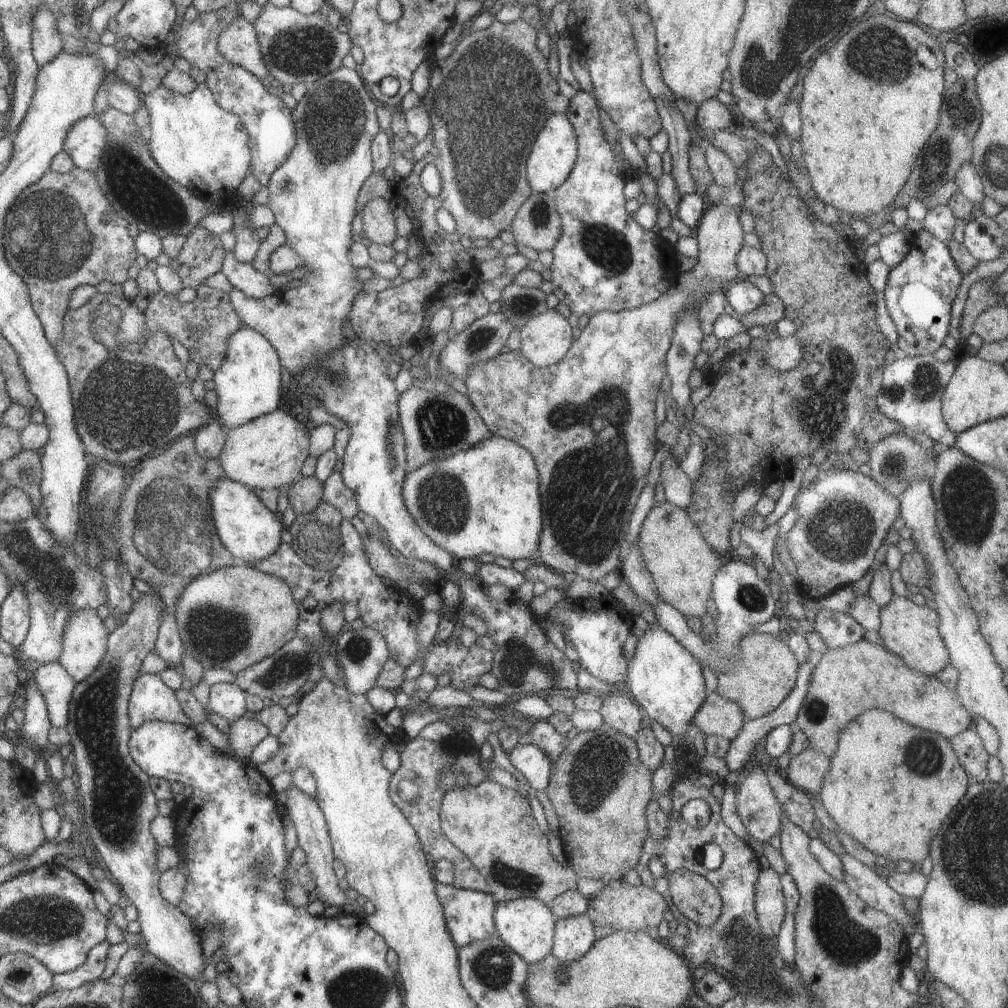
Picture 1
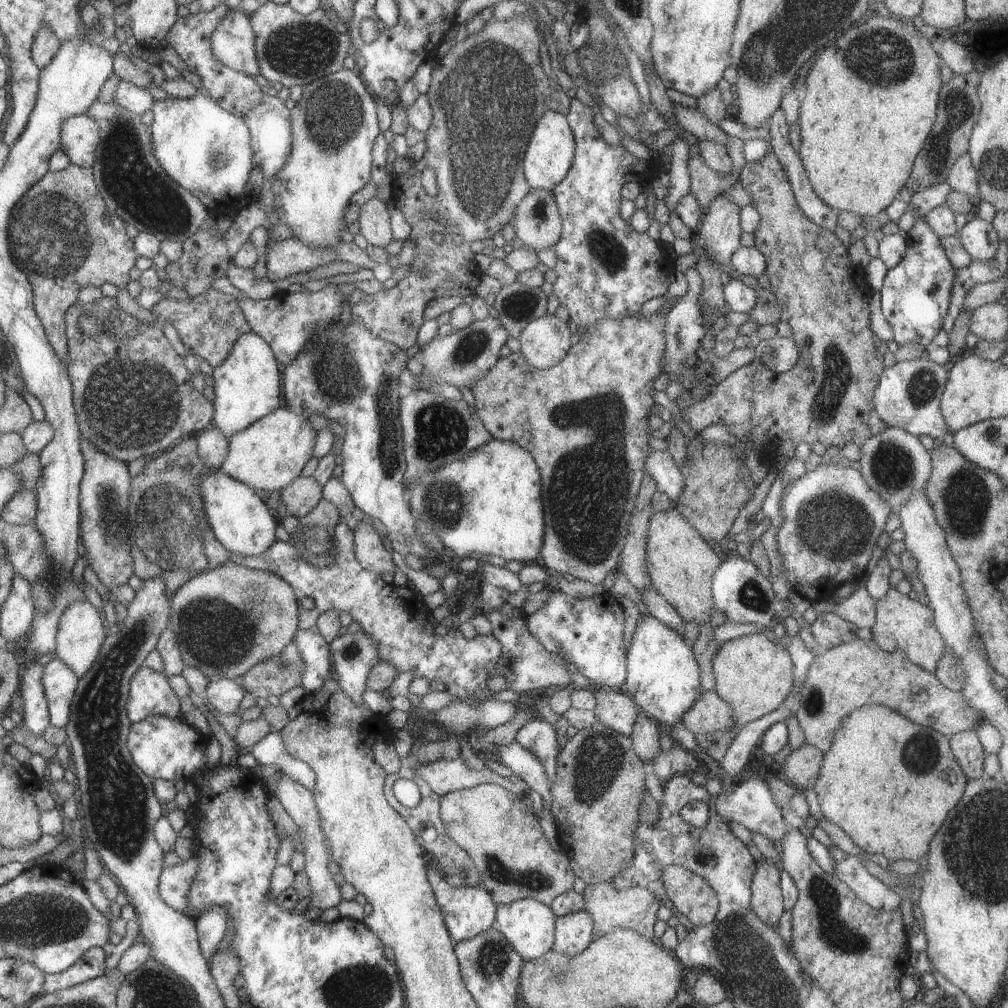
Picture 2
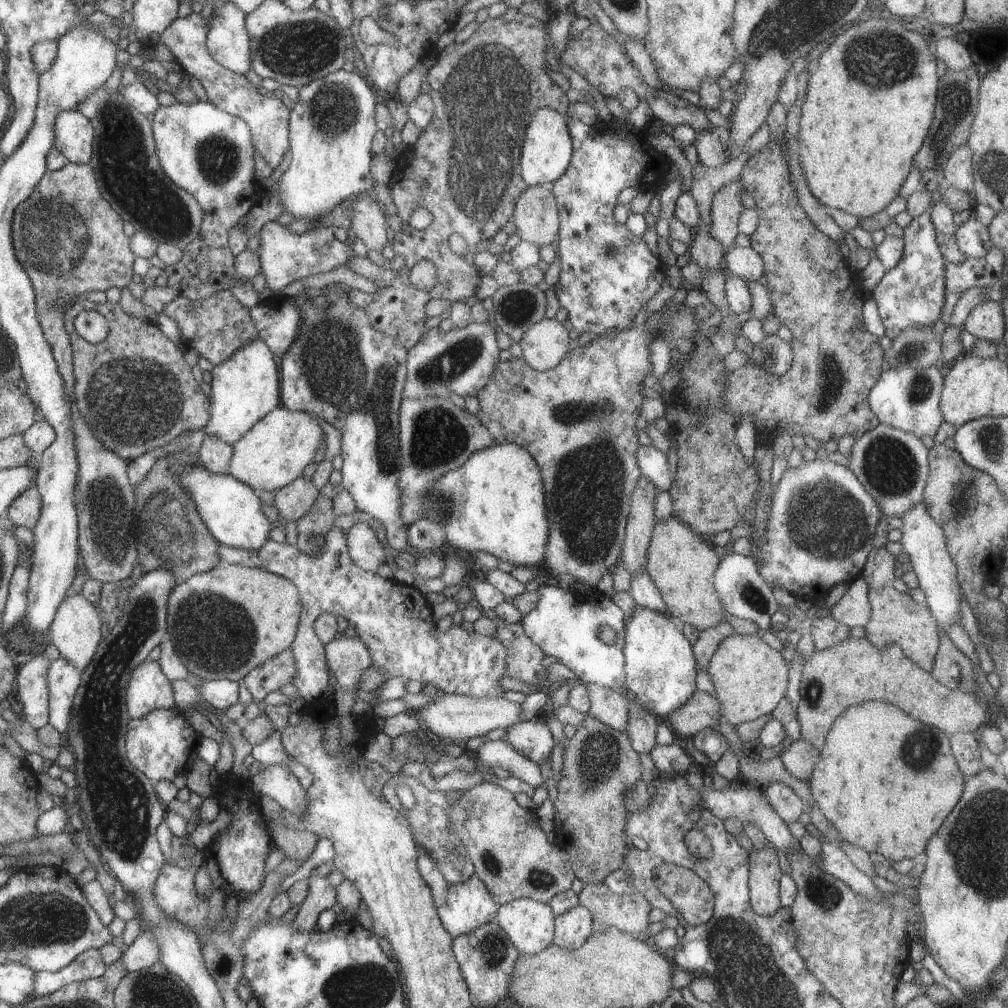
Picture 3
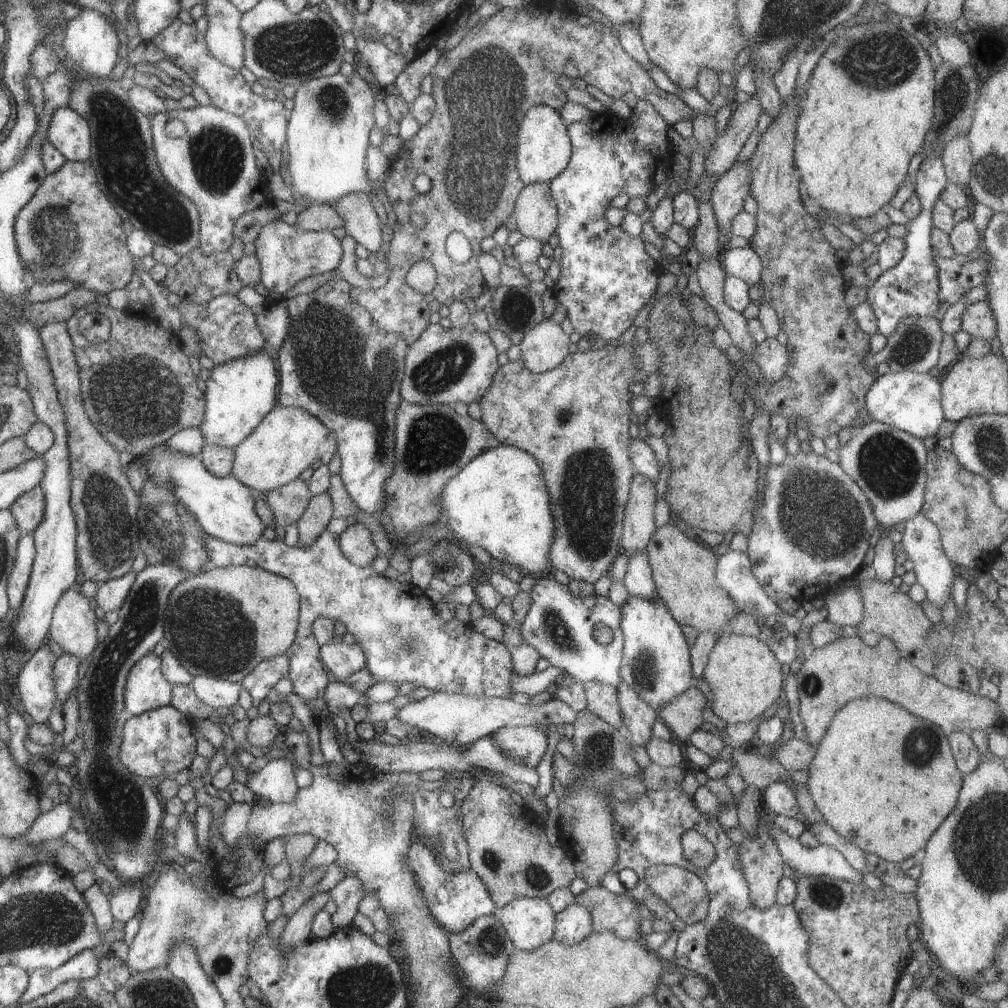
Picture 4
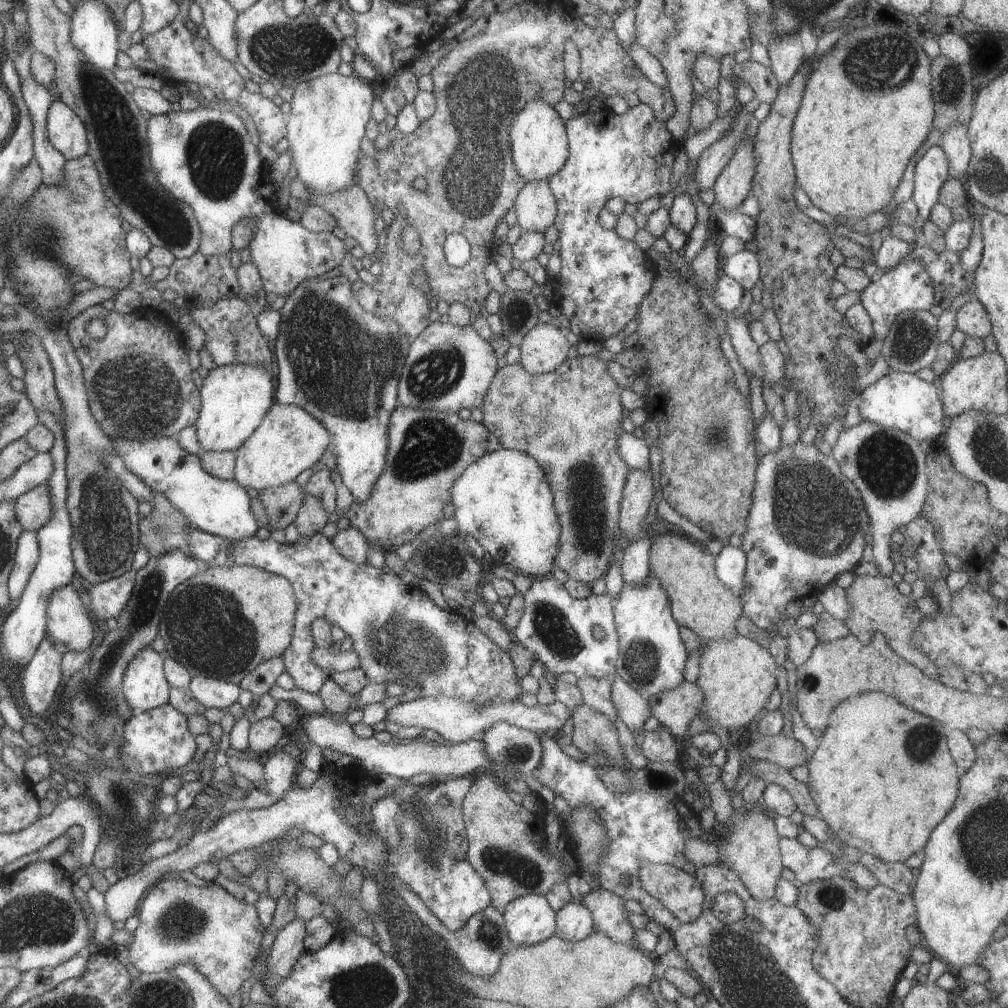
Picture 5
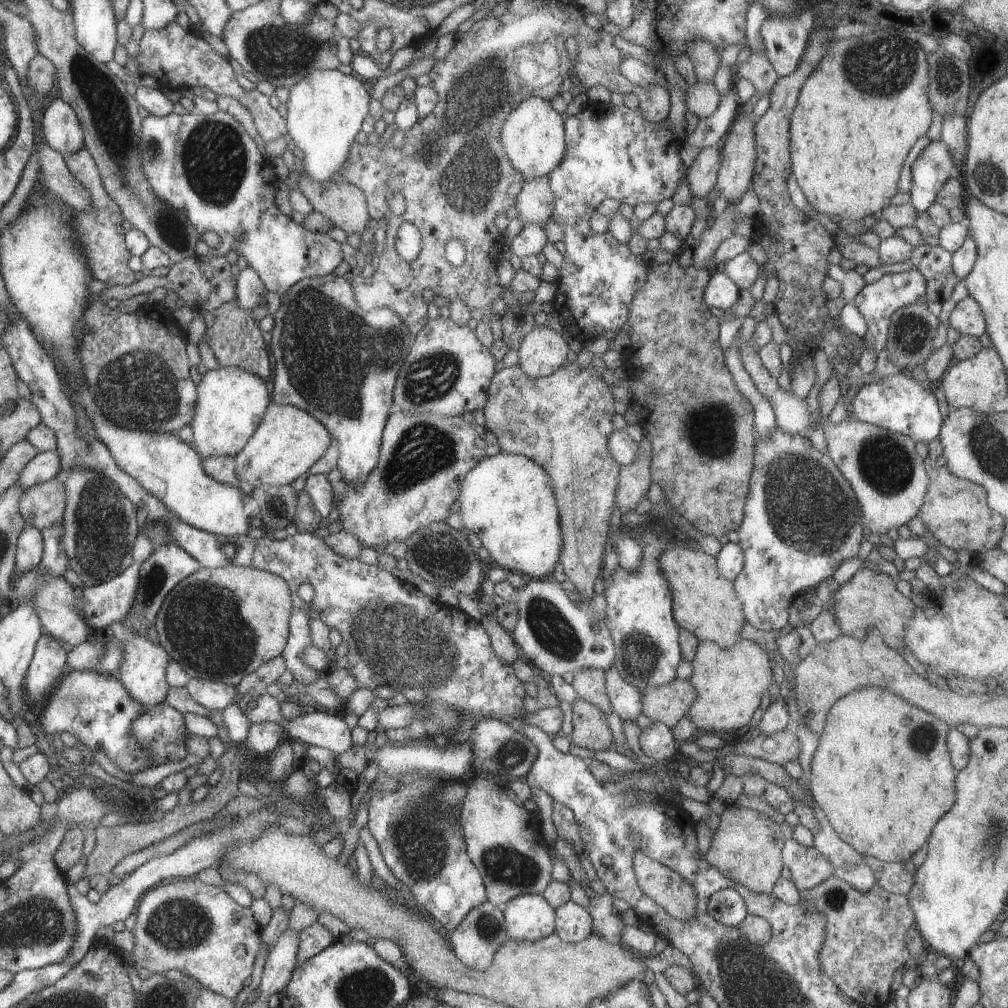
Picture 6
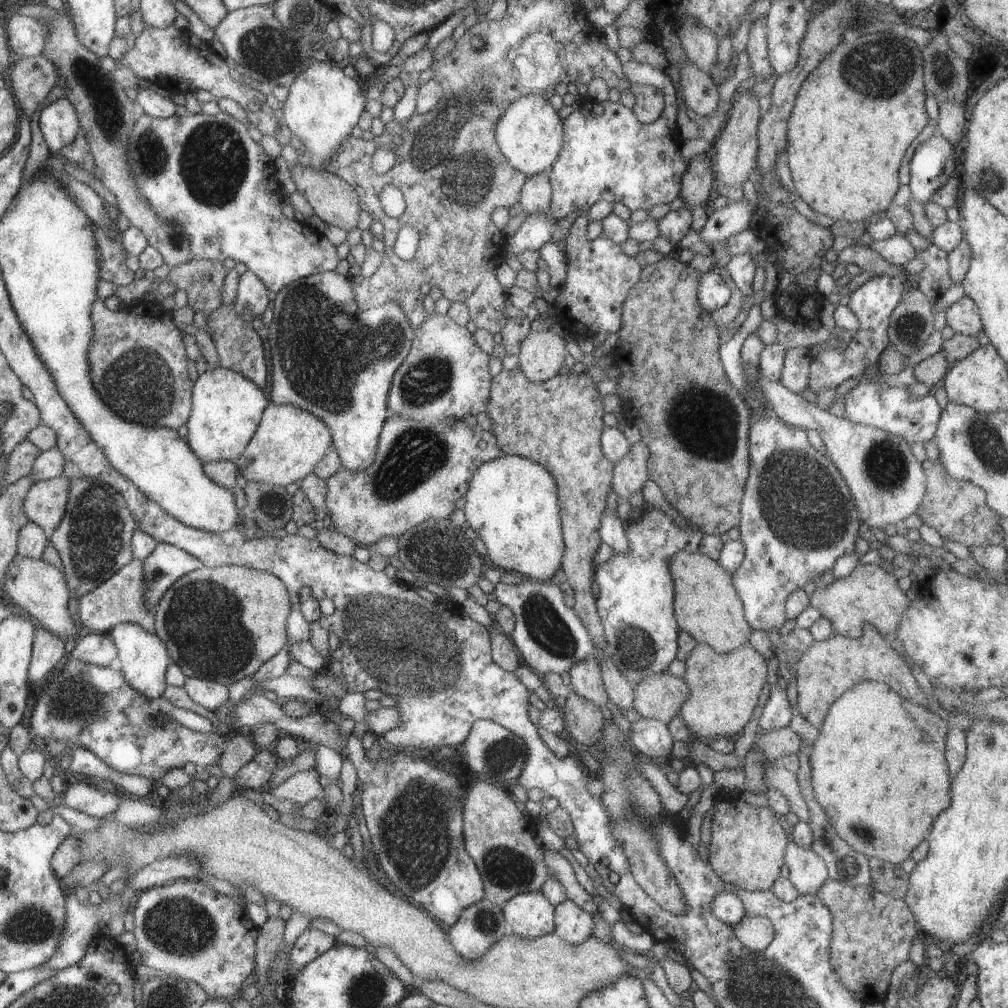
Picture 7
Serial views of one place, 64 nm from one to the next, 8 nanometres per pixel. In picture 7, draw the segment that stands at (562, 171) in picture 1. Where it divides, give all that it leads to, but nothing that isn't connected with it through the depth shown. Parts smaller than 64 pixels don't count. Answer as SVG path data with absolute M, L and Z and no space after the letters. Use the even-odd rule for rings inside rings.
M521 96L507 106L495 124L495 142L505 159L526 178L546 171L555 162L563 144L562 126L557 112L541 96Z

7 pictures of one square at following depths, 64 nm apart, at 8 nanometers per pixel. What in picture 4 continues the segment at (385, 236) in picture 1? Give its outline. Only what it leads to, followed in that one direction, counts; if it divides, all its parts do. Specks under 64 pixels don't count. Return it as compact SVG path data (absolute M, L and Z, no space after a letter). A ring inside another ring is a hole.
M361 192L343 196L331 204L338 216L344 221L346 234L363 246L368 253L377 253L383 249L382 226L373 210L369 198Z

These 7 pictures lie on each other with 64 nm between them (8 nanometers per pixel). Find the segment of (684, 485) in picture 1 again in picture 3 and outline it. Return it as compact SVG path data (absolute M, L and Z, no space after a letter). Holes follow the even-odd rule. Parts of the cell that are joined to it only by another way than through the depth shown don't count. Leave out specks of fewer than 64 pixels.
M639 446L635 459L643 477L660 491L669 491L676 480L674 472L667 466L666 454L651 446Z

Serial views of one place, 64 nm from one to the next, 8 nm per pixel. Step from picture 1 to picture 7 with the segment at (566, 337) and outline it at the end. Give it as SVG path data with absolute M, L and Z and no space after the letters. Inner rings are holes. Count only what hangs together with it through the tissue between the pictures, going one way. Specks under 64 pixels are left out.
M545 330L531 331L521 341L517 353L518 369L523 376L533 384L553 378L568 354L563 342L564 339L557 334Z

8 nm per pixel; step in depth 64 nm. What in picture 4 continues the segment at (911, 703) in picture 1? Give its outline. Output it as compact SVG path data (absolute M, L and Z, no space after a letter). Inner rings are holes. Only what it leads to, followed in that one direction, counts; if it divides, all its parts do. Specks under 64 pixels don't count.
M857 636L851 638L838 637L834 642L826 646L814 649L811 648L801 668L797 670L796 678L797 695L799 695L799 717L804 727L804 736L809 745L816 748L822 742L825 730L831 722L835 712L839 711L851 700L865 699L869 696L885 698L901 708L905 708L912 716L918 717L923 721L935 724L943 732L960 731L969 734L974 730L984 730L988 727L1002 726L1005 721L1002 720L1000 709L997 704L989 698L981 697L977 693L972 694L950 687L945 687L933 676L926 676L920 672L913 664L910 664L905 658L899 655L891 640L880 639L879 643L870 648L864 644Z

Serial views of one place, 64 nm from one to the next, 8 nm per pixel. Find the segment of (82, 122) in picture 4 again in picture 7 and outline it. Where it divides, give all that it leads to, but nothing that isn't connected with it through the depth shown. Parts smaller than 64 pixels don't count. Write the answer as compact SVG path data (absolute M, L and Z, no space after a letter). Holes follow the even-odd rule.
M64 98L47 104L39 114L39 129L48 152L53 155L72 144L80 125L72 105Z

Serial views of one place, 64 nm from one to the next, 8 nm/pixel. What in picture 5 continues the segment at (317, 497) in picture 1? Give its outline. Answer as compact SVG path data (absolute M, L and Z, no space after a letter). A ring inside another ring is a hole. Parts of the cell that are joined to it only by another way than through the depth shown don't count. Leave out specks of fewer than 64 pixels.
M294 481L258 492L259 500L268 518L268 528L285 529L295 522L305 492Z

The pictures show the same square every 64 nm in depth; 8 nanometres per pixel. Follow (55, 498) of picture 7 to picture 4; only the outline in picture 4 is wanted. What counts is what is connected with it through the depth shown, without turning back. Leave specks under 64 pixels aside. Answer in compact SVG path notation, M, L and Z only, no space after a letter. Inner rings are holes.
M36 485L21 494L9 507L9 513L22 534L33 533L43 519L44 499L41 488Z

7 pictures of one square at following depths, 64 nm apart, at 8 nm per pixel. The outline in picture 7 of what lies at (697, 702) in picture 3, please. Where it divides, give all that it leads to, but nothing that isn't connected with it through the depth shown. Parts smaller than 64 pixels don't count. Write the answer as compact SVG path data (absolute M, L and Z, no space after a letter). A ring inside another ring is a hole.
M667 672L651 674L632 684L633 710L642 718L669 723L678 716L679 706L687 698L689 689L680 678Z

